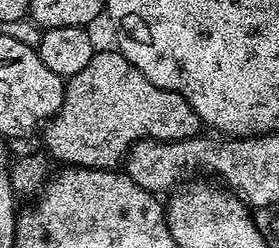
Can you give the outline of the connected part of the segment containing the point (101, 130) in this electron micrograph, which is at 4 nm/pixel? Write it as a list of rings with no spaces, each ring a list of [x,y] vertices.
[[[96,51],[93,52],[90,63],[86,63],[86,67],[78,71],[78,75],[67,78],[62,107],[58,107],[56,114],[43,126],[42,134],[44,133],[44,145],[48,148],[47,156],[53,162],[64,161],[60,163],[77,169],[116,169],[125,160],[131,146],[140,140],[188,140],[197,136],[201,129],[200,117],[194,107],[190,107],[190,103],[182,99],[182,95],[150,83],[150,79],[146,79],[146,75],[138,71],[138,67],[131,65],[123,53]]]

